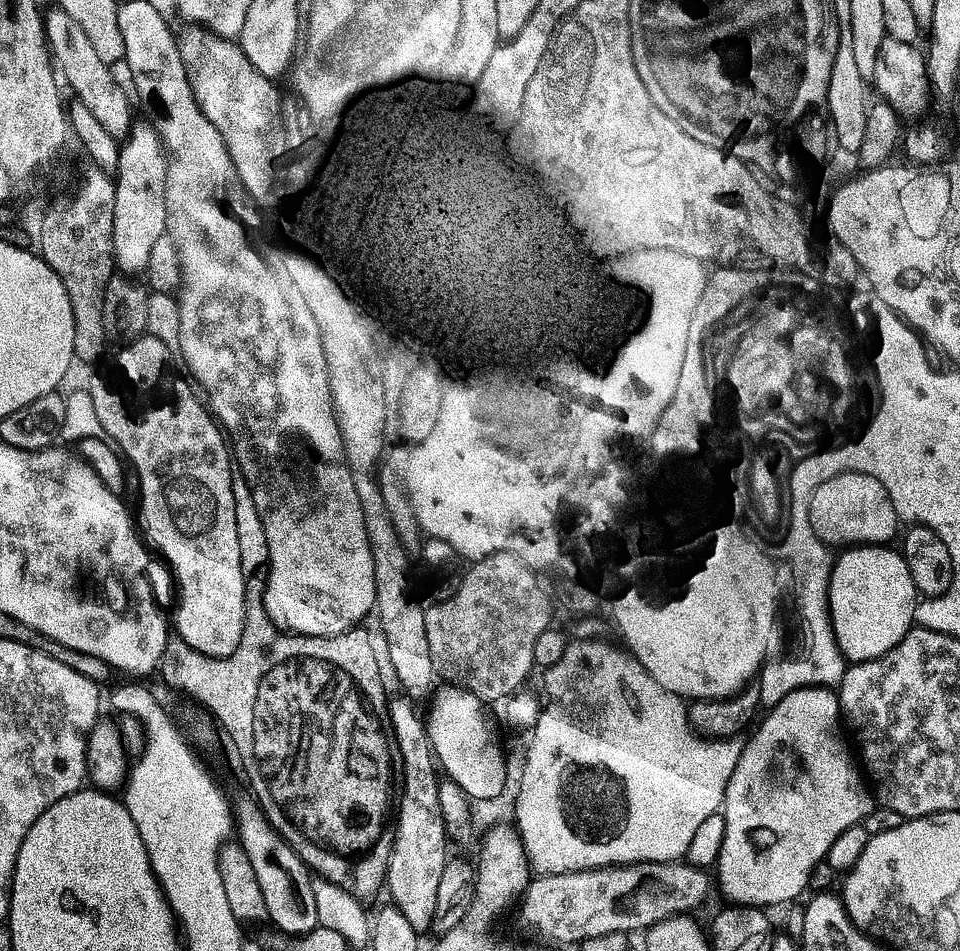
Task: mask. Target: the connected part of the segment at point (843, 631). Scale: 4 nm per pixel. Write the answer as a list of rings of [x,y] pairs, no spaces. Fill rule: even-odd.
[[[852,546],[837,558],[828,582],[828,610],[845,660],[866,664],[889,656],[913,631],[918,593],[911,566],[892,546]]]

